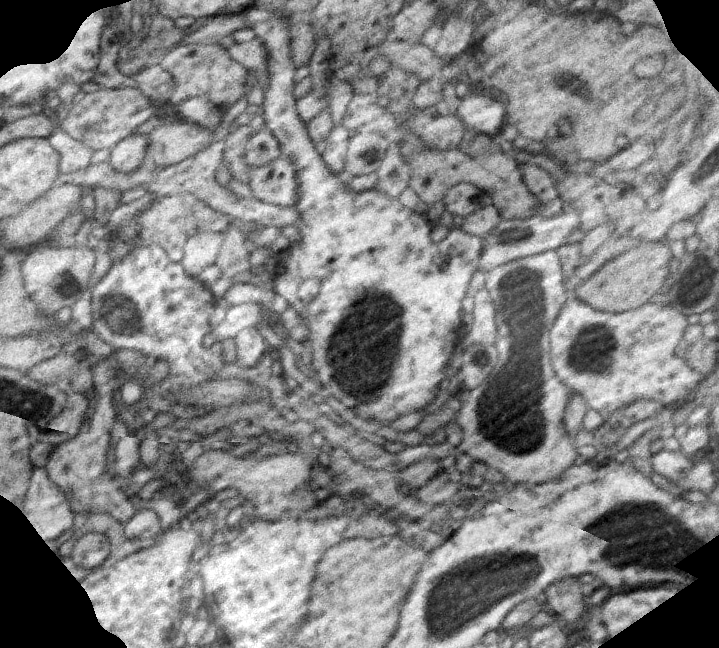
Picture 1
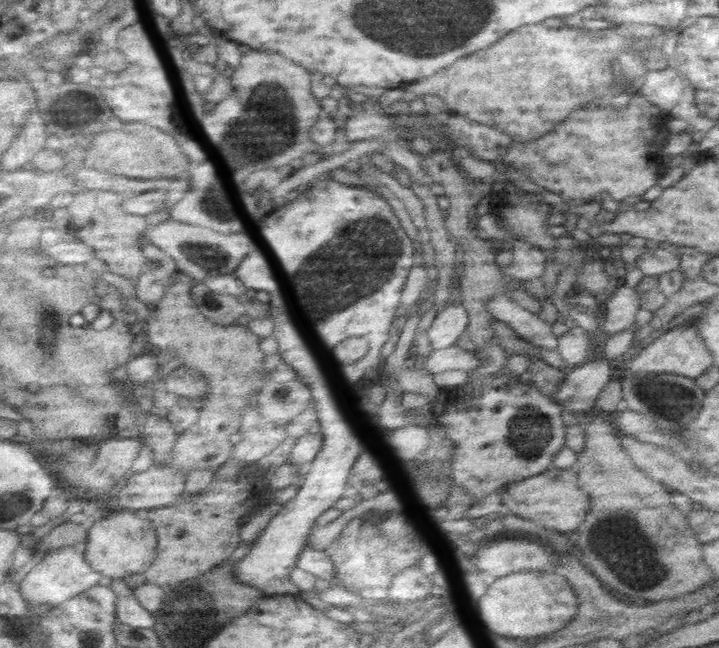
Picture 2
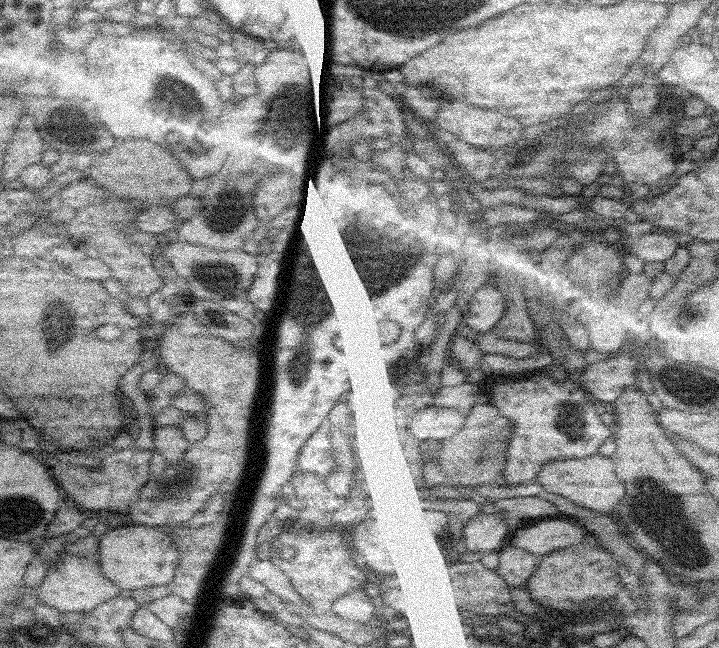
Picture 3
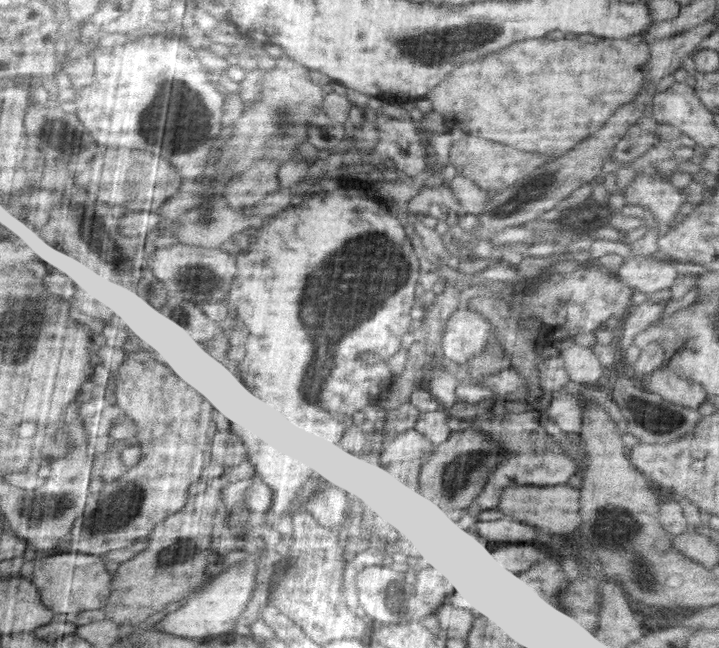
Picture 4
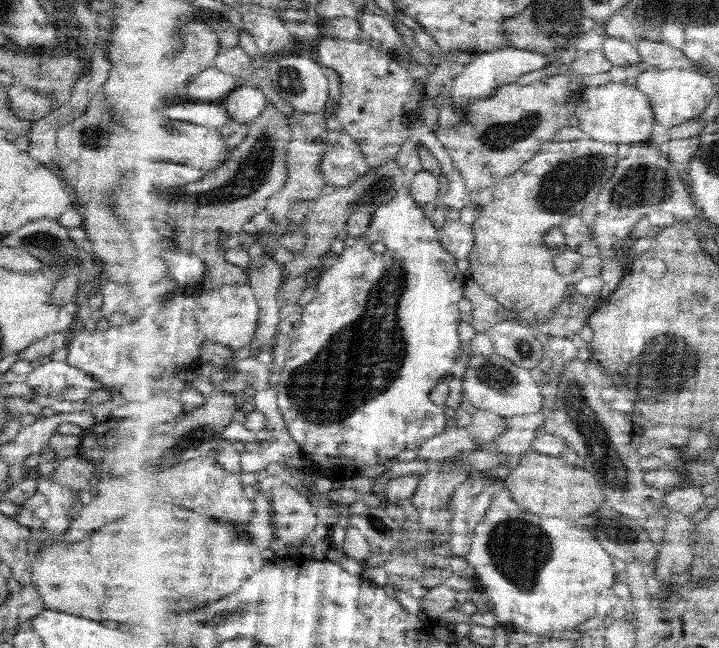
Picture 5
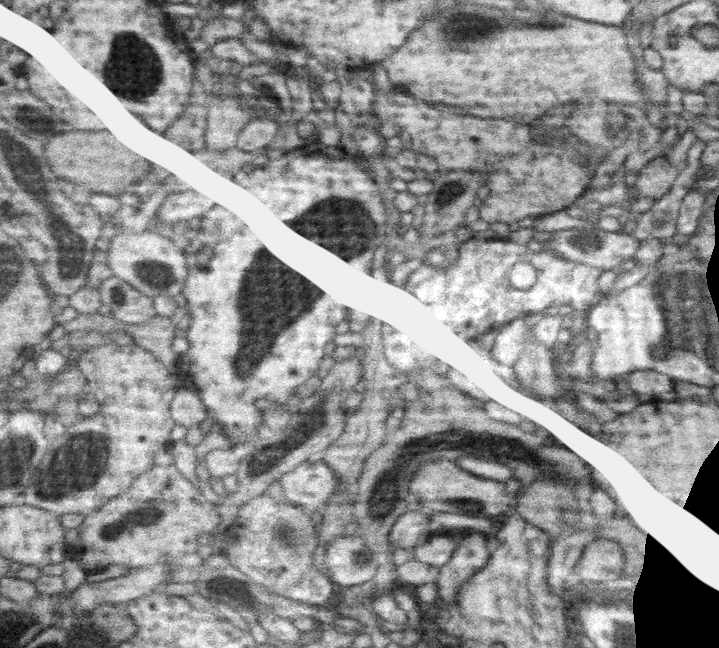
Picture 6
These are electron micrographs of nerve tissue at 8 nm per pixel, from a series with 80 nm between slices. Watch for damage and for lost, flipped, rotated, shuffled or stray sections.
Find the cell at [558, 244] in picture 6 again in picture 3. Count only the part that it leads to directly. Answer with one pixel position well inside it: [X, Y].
[656, 247]

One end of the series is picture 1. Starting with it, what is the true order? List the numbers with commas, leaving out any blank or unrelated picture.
1, 2, 3, 4, 5, 6

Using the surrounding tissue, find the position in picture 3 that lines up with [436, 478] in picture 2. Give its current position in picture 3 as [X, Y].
[482, 457]

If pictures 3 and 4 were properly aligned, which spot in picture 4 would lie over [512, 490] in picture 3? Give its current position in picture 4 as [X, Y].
[483, 515]

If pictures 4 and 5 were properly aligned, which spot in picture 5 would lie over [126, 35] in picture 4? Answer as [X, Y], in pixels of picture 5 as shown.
[561, 632]

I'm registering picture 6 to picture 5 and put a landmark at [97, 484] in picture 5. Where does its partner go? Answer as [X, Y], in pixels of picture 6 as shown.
[561, 149]

